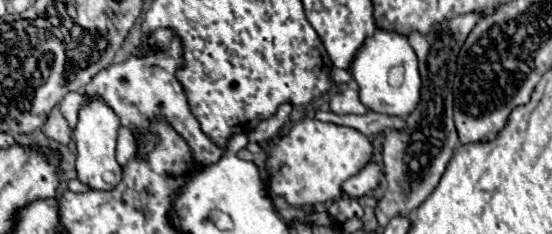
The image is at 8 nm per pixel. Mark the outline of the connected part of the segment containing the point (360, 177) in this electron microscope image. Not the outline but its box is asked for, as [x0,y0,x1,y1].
[342,162,382,198]

